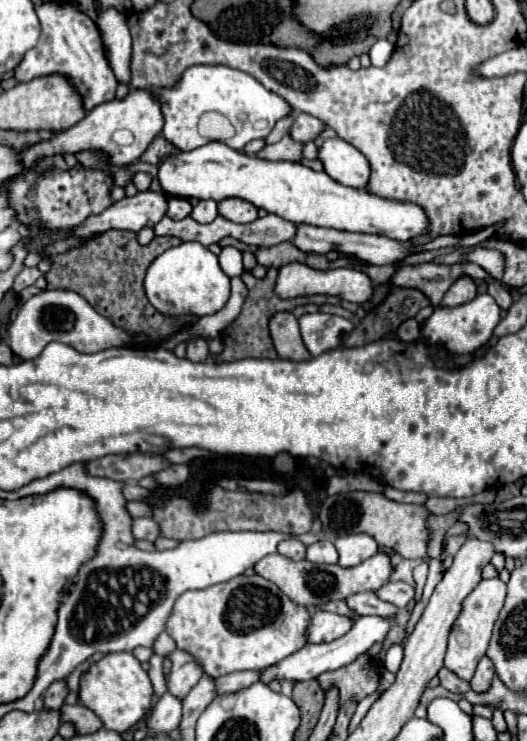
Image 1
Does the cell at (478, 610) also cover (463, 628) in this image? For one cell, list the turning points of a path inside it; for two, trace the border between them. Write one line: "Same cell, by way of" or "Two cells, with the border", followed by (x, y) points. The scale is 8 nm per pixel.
Same cell, by way of (475, 623)

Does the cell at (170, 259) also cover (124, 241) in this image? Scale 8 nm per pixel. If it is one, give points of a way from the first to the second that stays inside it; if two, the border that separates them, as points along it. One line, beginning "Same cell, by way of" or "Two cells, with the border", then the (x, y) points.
Two cells, with the border (167, 313), (159, 312), (149, 302), (144, 289), (145, 274), (151, 262), (157, 256), (160, 256), (169, 248), (179, 246), (182, 241)

